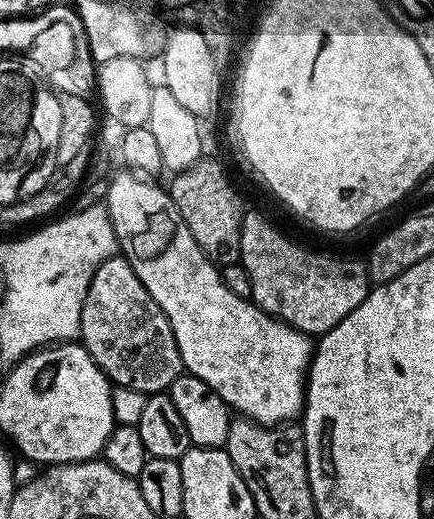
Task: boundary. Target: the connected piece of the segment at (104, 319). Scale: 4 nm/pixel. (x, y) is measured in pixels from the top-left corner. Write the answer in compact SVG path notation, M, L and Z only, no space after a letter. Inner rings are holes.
M123 257L98 265L82 305L78 339L116 387L134 389L146 396L158 395L167 392L173 381L185 374L182 353L178 353L166 313L162 313L138 273Z

